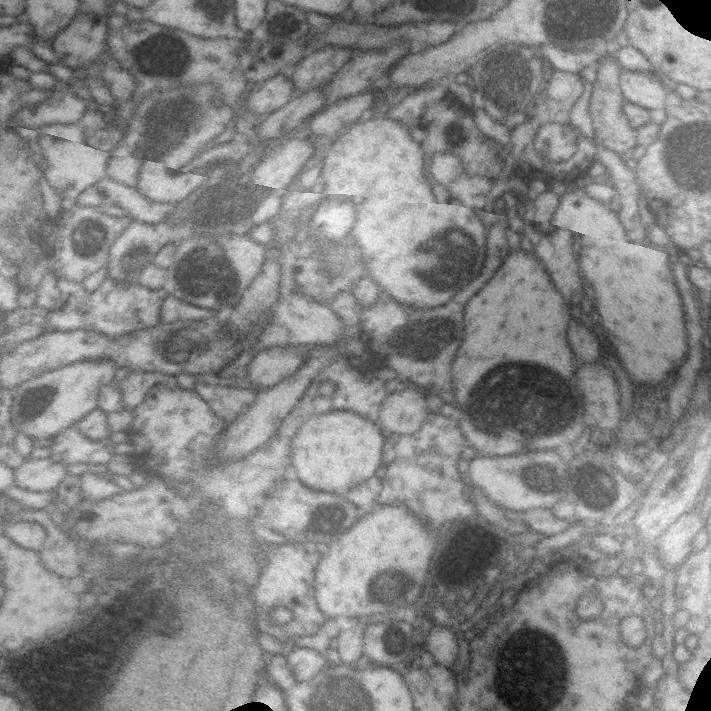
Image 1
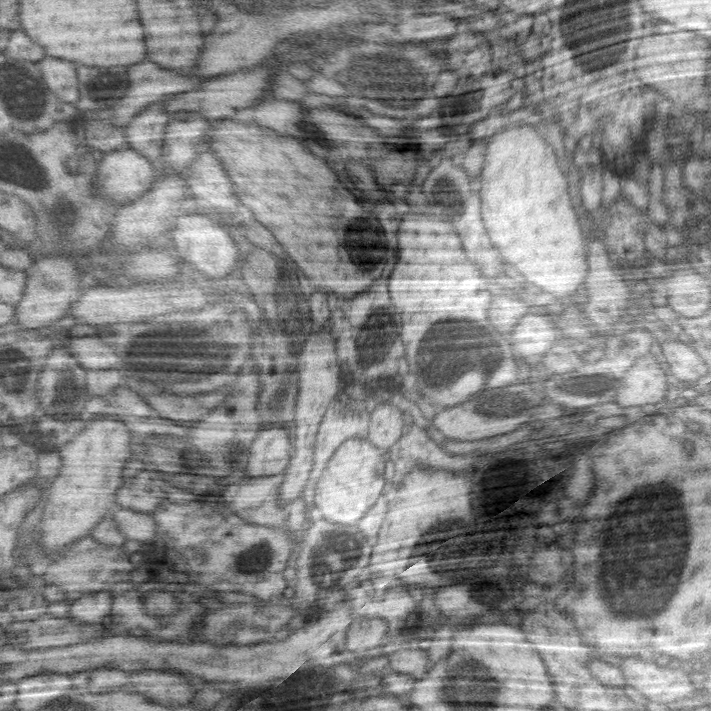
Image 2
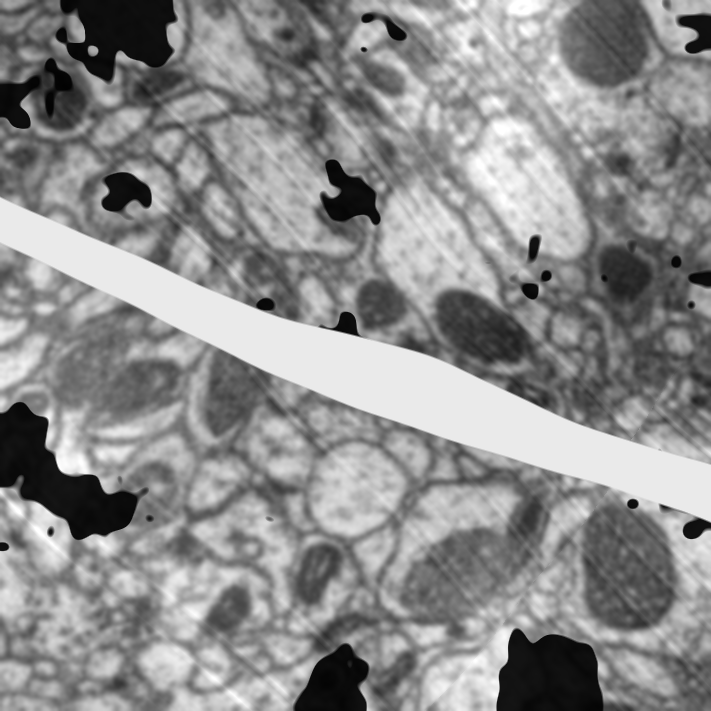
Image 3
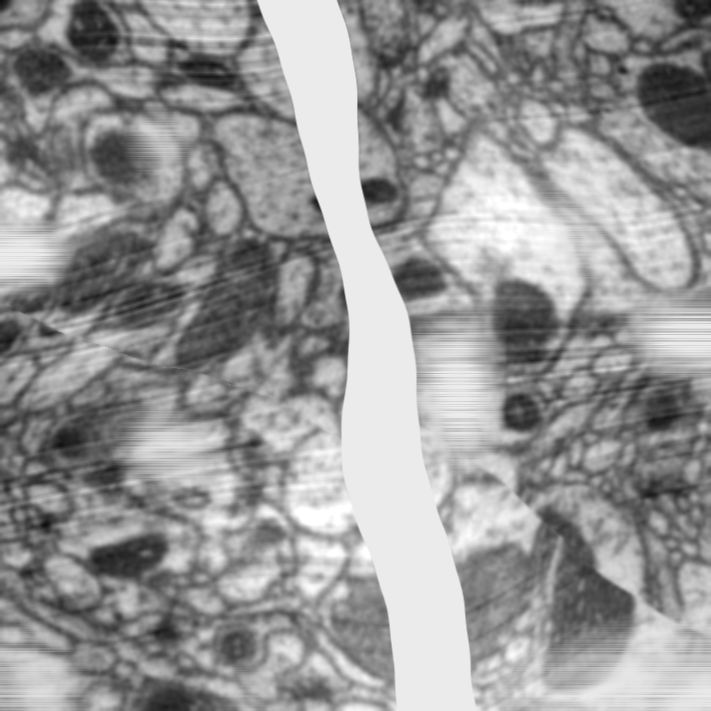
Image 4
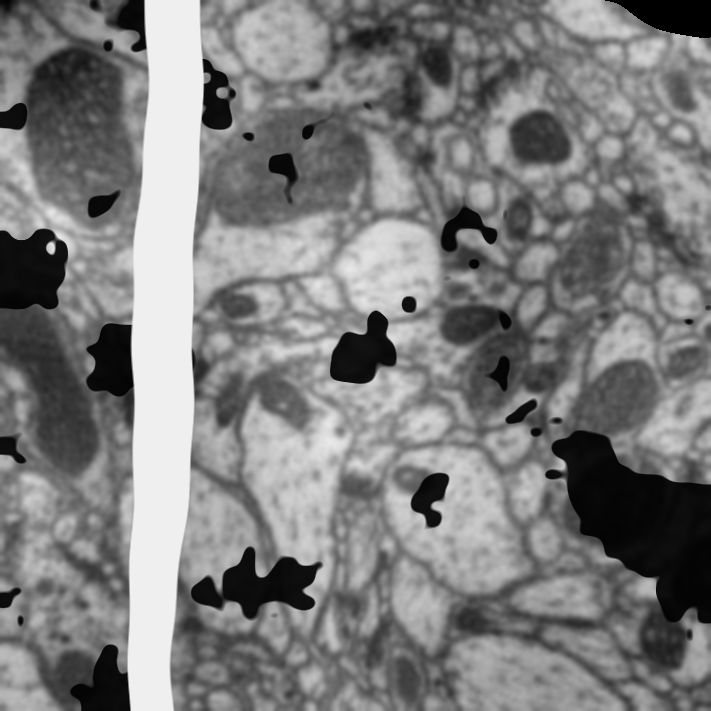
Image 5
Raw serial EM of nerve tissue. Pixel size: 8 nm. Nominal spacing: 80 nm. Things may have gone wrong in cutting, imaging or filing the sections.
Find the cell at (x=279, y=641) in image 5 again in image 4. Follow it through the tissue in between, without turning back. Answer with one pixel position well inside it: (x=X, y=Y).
(x=538, y=120)

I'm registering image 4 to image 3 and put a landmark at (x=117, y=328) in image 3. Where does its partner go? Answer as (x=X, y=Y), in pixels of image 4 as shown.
(x=136, y=236)

